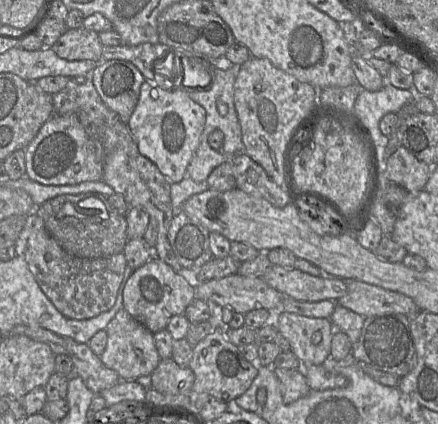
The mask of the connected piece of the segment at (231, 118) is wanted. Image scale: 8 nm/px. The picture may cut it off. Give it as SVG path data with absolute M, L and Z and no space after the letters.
M234 65L228 70L215 68L214 79L206 89L183 88L206 111L204 136L208 138L216 129L223 132L221 150L227 155L244 153L241 126L234 105L234 83L239 67Z

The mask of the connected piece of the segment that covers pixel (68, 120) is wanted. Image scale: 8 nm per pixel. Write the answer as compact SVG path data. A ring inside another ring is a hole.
M75 114L52 115L25 148L26 177L44 185L77 185L86 181L101 181L104 149L98 138L86 131Z

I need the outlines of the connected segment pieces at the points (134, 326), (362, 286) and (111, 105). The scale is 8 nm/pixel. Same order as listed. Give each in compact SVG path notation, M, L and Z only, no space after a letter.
M120 309L115 314L105 331L107 333L107 344L99 359L107 368L115 371L121 380L136 380L139 377L151 375L160 361L152 332L124 309Z
M343 279L347 284L347 293L336 303L356 312L363 317L386 314L415 316L420 310L408 296L371 285L356 279Z
M112 59L99 63L91 73L92 83L105 105L119 118L128 123L140 95L140 88L146 81L143 74L129 61Z

